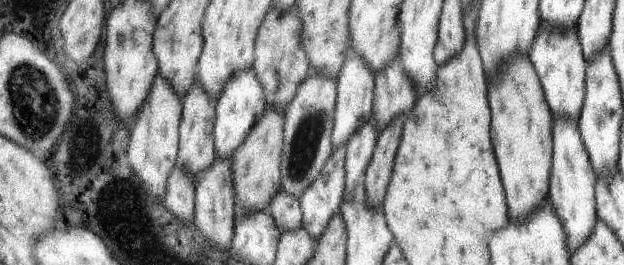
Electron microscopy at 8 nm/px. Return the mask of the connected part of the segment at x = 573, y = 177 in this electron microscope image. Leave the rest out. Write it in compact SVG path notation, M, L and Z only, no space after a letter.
M558 116L552 128L552 170L550 170L549 196L554 209L569 236L569 248L580 248L592 234L596 226L597 206L594 206L594 176L593 162L590 161L589 150L581 136L578 118L562 118Z

